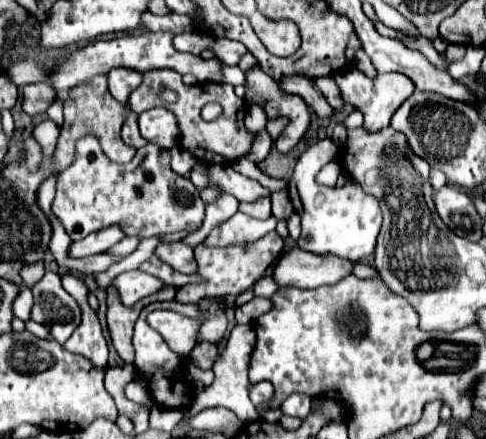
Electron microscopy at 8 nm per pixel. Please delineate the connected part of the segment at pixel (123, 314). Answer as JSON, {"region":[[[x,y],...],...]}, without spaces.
{"region":[[[108,287],[106,289],[108,297],[106,297],[106,303],[108,303],[108,313],[106,313],[106,319],[108,319],[108,329],[110,329],[110,337],[112,337],[112,343],[118,351],[118,355],[126,361],[126,363],[132,363],[134,365],[134,347],[132,347],[132,329],[134,329],[134,323],[140,315],[140,311],[152,303],[152,301],[168,301],[174,297],[174,289],[162,289],[146,299],[140,299],[136,305],[132,307],[126,307],[122,305],[120,297],[116,297],[116,289],[114,287]]]}

